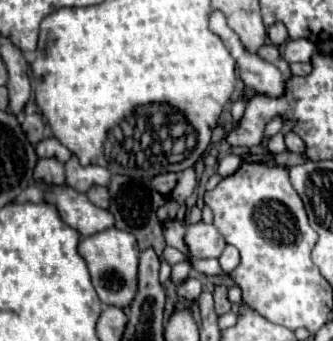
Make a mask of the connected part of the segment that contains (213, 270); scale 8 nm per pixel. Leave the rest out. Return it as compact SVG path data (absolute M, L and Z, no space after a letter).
M193 258L193 270L207 274L207 276L223 276L225 274L217 260L195 260Z

